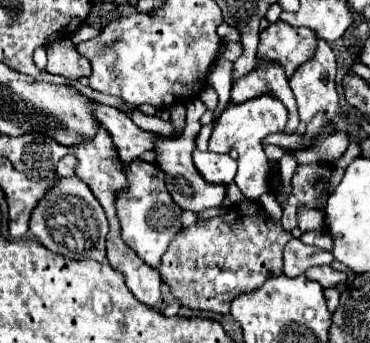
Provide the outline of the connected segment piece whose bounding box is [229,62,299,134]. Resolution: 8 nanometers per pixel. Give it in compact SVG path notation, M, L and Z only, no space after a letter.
M263 62L261 68L255 68L247 76L235 80L229 102L241 104L245 100L251 100L251 98L257 98L257 96L263 96L263 94L273 94L285 104L285 108L289 110L289 122L285 126L285 134L295 134L297 124L299 124L297 106L295 106L295 100L293 100L293 92L289 92L285 72L279 64Z

